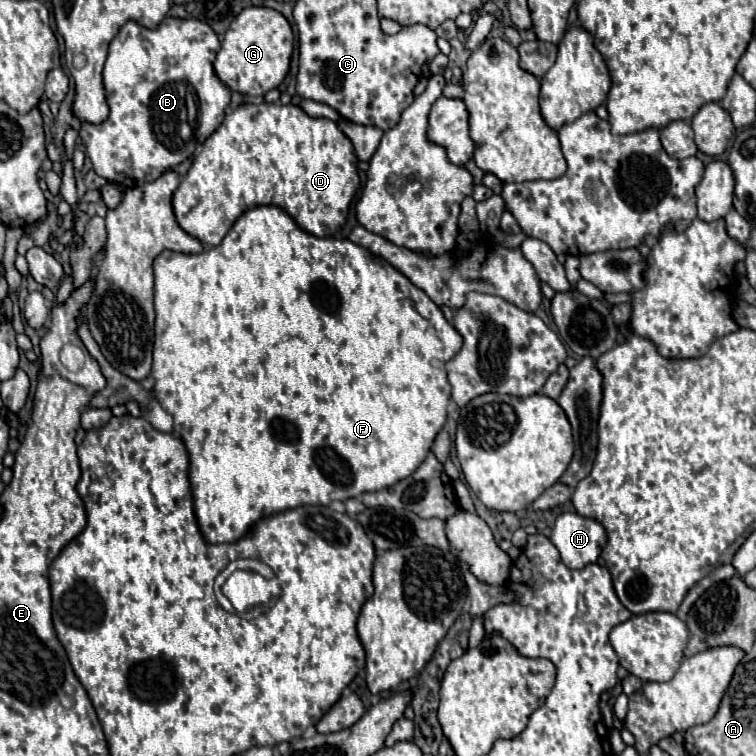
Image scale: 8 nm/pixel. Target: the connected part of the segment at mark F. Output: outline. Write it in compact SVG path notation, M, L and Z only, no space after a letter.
M255 206L247 212L241 214L241 218L233 224L233 228L227 232L227 236L223 238L223 242L215 248L209 248L201 254L177 254L171 250L161 252L155 262L153 262L154 271L154 309L157 312L157 320L155 320L154 334L155 346L153 346L153 370L151 376L155 378L155 386L153 392L159 400L159 404L173 416L175 420L175 434L185 442L187 452L189 452L189 480L191 480L191 490L193 498L195 498L195 516L197 516L197 524L205 536L207 542L211 544L231 544L237 542L255 522L259 522L265 516L273 516L277 512L285 512L291 508L297 508L299 504L331 504L333 500L347 500L347 498L355 498L359 494L365 492L375 492L375 490L385 490L387 486L393 486L395 482L407 478L407 474L413 474L415 468L423 462L423 458L429 454L431 444L435 440L435 436L441 432L445 420L447 420L447 406L451 400L451 384L447 380L447 370L445 364L459 352L463 338L461 334L445 320L441 308L423 292L419 290L415 284L411 284L399 270L395 270L389 262L373 256L367 248L359 246L349 239L336 238L333 236L319 237L303 232L297 222L281 208L277 206Z

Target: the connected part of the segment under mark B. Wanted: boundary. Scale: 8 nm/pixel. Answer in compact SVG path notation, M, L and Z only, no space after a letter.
M167 16L155 30L143 28L143 26L139 26L137 22L127 22L127 24L119 30L119 34L117 34L117 36L111 40L111 44L109 44L109 56L107 56L105 70L103 70L103 82L105 82L105 90L107 90L105 94L107 94L107 102L109 102L109 108L111 108L109 118L107 118L107 122L103 122L103 124L99 124L99 126L83 124L83 128L81 128L81 132L79 132L81 140L85 142L87 154L89 154L91 162L93 162L93 168L95 168L95 172L97 172L99 176L103 176L103 178L109 180L109 182L117 182L117 184L121 184L121 186L125 186L125 188L131 186L131 184L133 184L133 186L141 186L141 184L153 182L153 180L159 178L165 170L169 170L169 168L181 164L183 160L187 160L187 158L195 152L195 148L197 148L199 144L203 144L203 142L215 132L215 128L219 126L219 122L221 122L223 116L225 116L225 108L227 108L229 102L231 102L231 90L229 90L227 86L223 86L223 82L219 82L219 78L217 78L215 70L213 70L213 60L215 60L217 50L219 50L219 38L217 38L217 34L211 30L211 26L207 26L205 22L199 22L197 18L179 20L179 18Z

